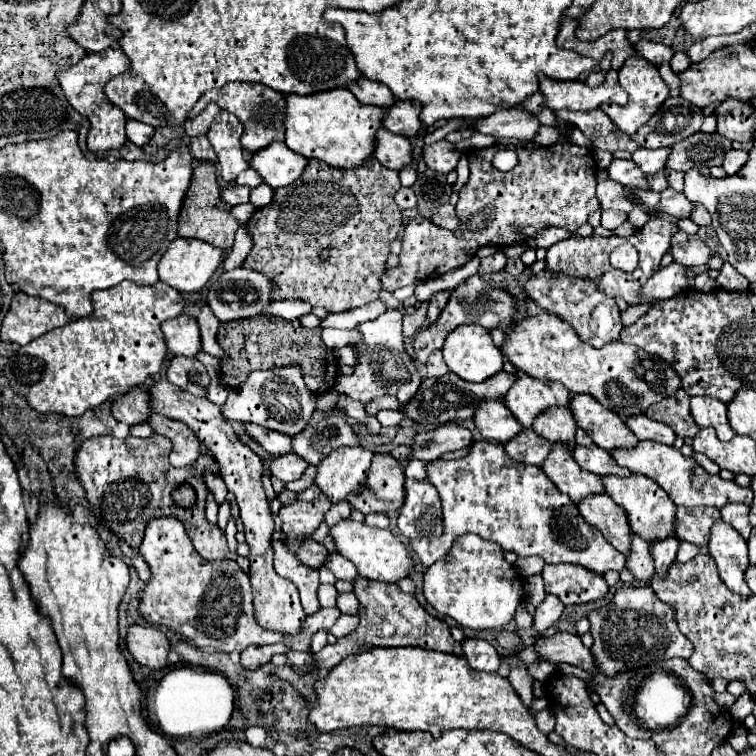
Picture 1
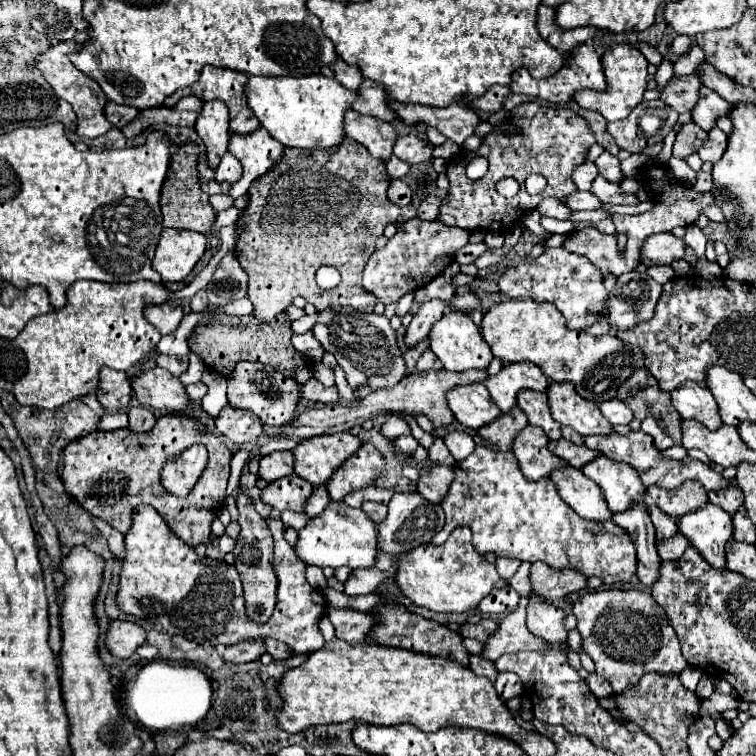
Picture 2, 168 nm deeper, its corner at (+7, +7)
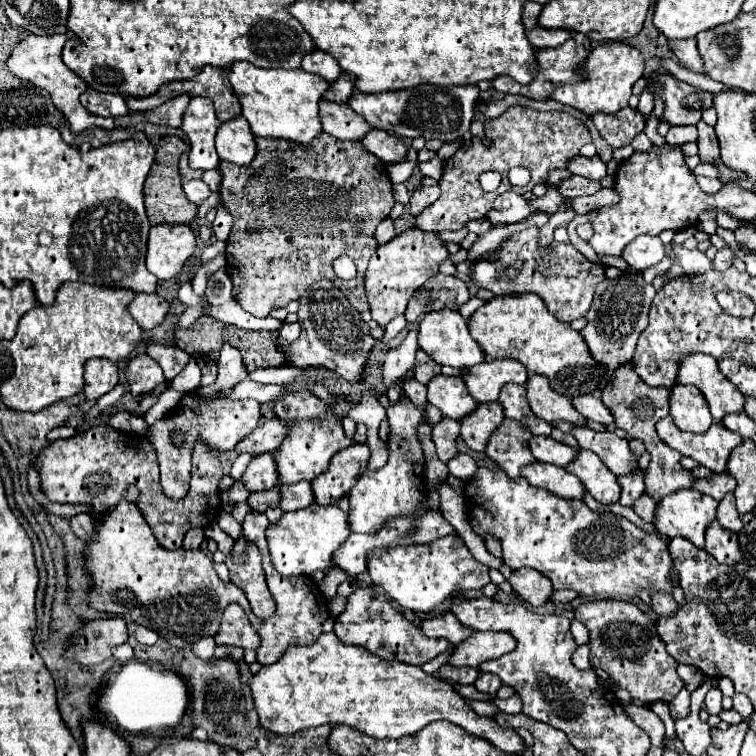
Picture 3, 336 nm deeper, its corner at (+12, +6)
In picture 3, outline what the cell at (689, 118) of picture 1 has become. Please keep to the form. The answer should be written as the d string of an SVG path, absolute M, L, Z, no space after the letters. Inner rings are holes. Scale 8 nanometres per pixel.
M632 107L620 109L616 115L594 115L592 117L594 125L598 127L600 135L612 145L614 149L626 147L632 143L632 139L644 131L646 127L646 117Z

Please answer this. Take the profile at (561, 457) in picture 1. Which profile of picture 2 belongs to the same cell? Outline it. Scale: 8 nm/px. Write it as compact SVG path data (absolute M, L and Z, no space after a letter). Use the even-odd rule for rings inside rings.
M525 426L525 430L521 430L513 440L511 452L519 460L519 466L525 478L529 480L547 478L555 468L567 466L561 458L549 452L547 442L549 438L537 426Z

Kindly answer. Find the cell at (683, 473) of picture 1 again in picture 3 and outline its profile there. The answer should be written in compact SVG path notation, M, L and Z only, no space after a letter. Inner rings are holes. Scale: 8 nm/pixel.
M558 423L558 427L572 433L578 439L580 449L594 451L614 475L628 475L628 473L640 471L638 459L634 451L630 451L628 439L622 439L610 431L598 433L598 431L592 431L590 427L572 427L568 423Z

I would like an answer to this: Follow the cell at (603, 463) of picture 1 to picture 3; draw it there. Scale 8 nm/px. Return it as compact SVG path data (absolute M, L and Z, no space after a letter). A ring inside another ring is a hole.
M532 437L530 449L532 449L532 455L538 461L552 463L552 465L558 465L558 467L566 467L580 453L578 447L568 447L564 443L554 441L552 437Z

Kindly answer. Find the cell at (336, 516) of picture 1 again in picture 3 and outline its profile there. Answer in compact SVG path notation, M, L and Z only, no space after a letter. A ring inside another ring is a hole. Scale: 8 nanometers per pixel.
M280 483L278 487L280 487L280 493L284 495L284 499L280 501L282 511L298 511L314 503L314 491L310 483L294 483L292 487L286 487Z

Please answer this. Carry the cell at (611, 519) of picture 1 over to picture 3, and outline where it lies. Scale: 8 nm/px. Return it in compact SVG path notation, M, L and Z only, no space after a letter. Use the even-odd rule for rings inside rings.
M548 463L528 465L524 467L522 477L526 477L532 485L558 495L560 499L582 499L586 493L584 483L576 475L556 465L548 465Z

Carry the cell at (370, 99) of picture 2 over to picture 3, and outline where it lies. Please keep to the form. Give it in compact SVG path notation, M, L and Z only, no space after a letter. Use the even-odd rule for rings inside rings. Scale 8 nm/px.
M342 73L340 79L338 79L336 83L332 83L330 89L324 93L324 99L334 101L334 103L340 103L340 105L346 105L348 99L356 93L354 83L356 83L354 75L346 75L346 73Z

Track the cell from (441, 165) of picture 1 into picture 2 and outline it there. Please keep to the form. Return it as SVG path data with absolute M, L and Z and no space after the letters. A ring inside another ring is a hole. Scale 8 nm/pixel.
M415 134L399 136L393 146L393 154L407 164L421 164L421 162L427 162L433 158L427 142L419 140Z

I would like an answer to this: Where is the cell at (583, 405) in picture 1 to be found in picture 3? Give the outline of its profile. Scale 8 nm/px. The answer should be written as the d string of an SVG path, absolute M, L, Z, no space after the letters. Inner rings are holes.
M530 375L528 383L526 383L526 391L528 391L528 403L536 417L540 417L548 423L566 421L566 423L572 423L578 427L586 427L586 419L572 407L572 399L556 393L550 387L548 379L544 379L540 375Z

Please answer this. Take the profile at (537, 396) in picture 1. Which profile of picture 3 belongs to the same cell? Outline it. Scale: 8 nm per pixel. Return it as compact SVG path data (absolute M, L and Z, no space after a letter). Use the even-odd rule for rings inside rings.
M500 359L500 361L486 361L484 365L476 365L470 369L464 369L466 375L462 377L470 395L478 403L490 403L498 401L500 389L506 383L516 383L524 385L528 381L528 371L524 371L524 365L512 363L510 359Z

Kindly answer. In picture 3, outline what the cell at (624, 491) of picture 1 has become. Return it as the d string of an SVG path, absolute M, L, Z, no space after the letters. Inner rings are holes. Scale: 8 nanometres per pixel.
M580 451L578 457L566 467L566 471L580 477L580 481L596 501L618 503L622 487L616 481L616 475L612 475L592 451Z

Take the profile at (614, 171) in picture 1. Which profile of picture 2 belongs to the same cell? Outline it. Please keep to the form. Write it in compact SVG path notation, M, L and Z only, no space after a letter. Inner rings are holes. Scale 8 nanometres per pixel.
M603 152L597 160L595 160L595 166L599 170L599 174L609 180L609 182L619 182L623 178L621 174L621 168L619 168L619 160L615 156L611 156L609 152Z

